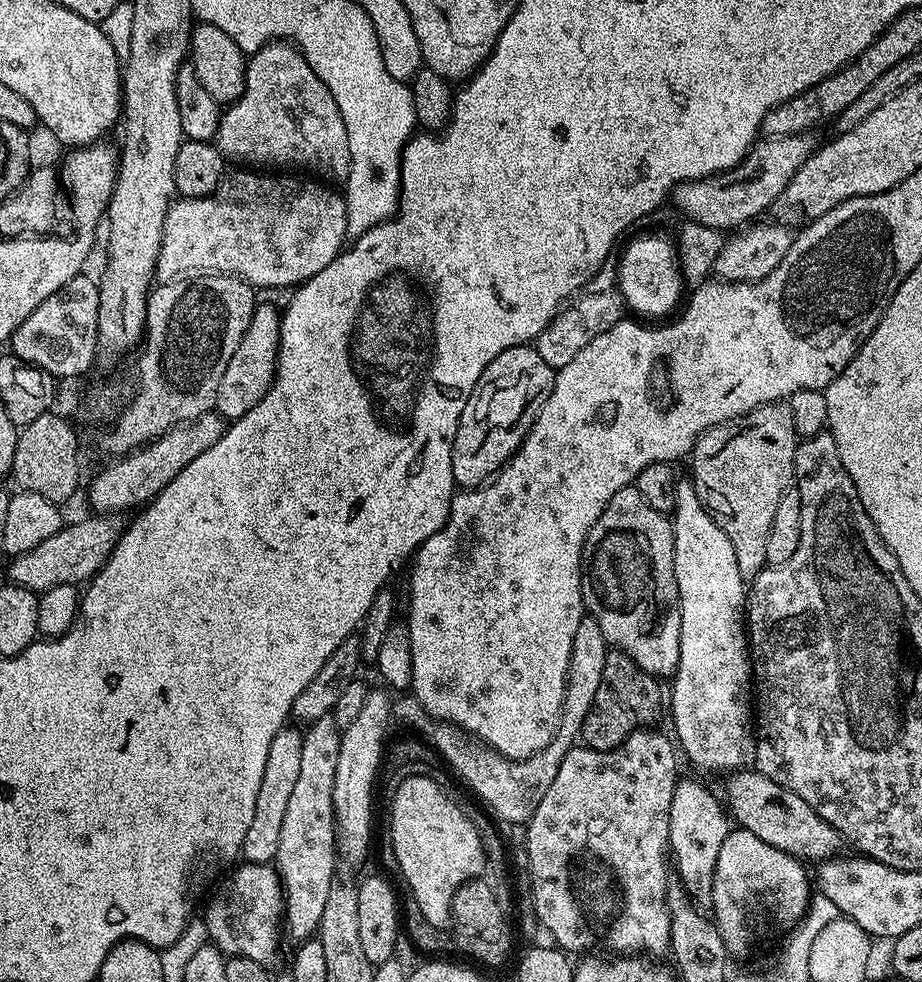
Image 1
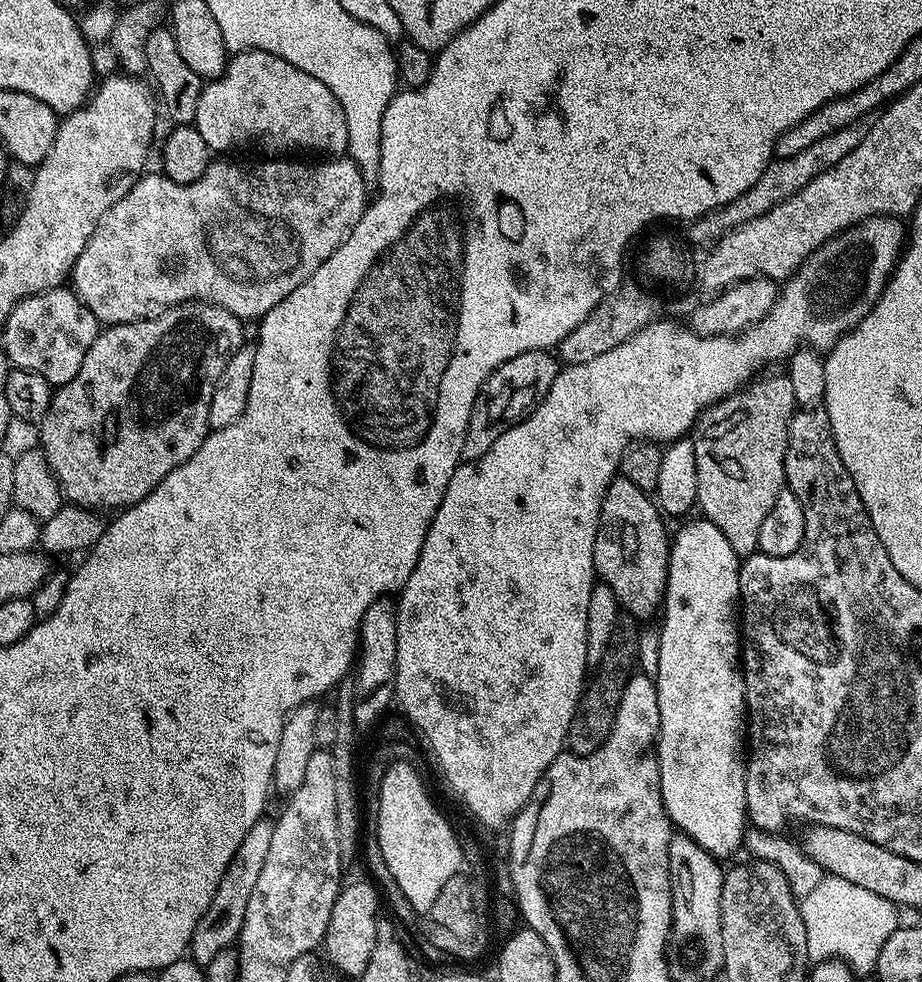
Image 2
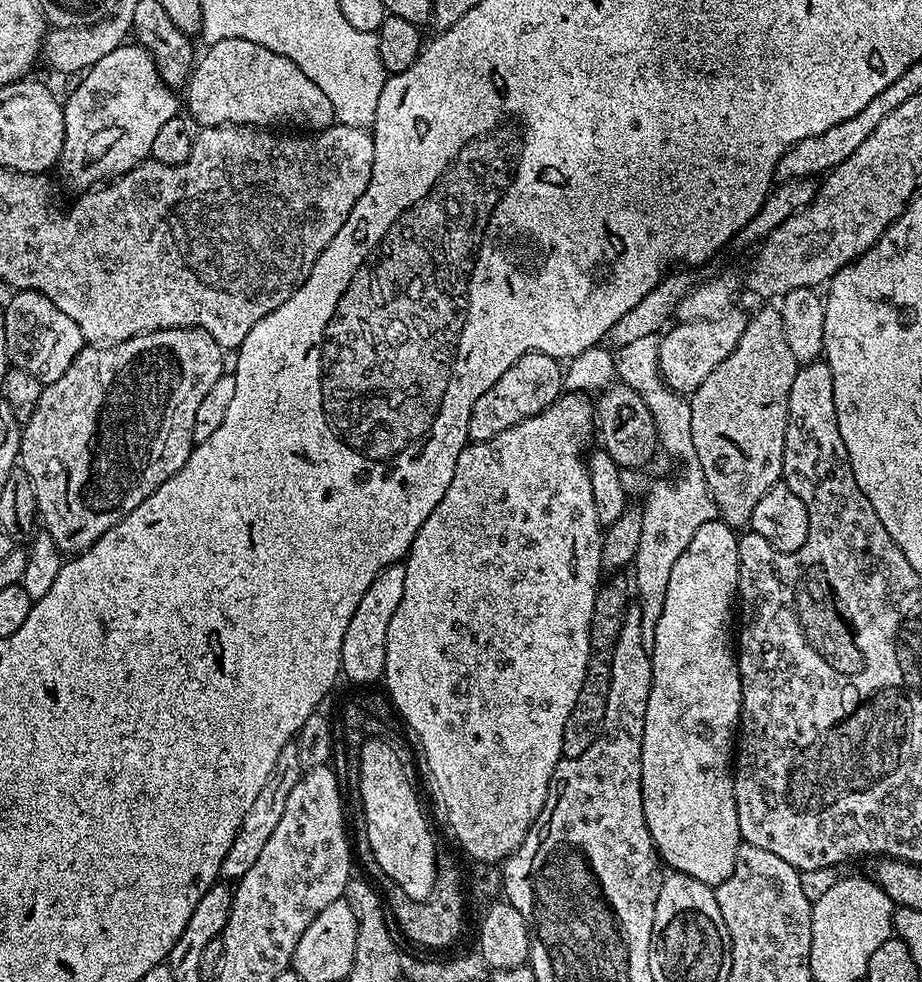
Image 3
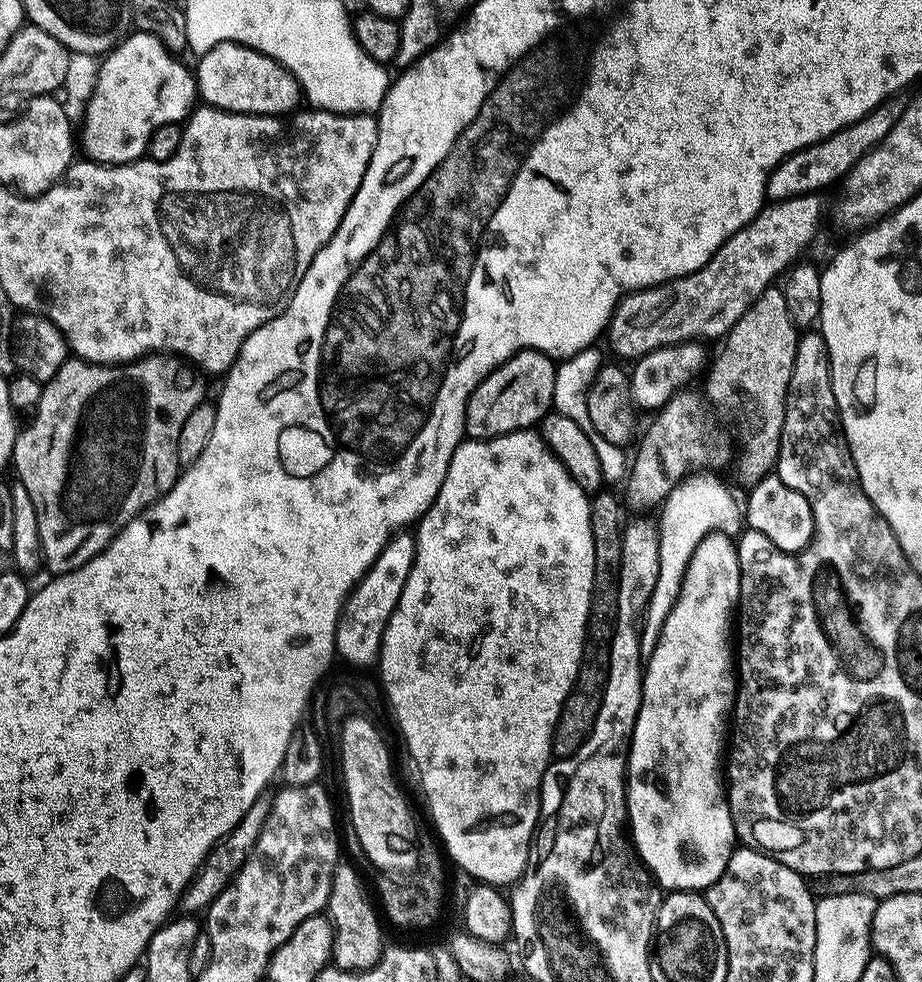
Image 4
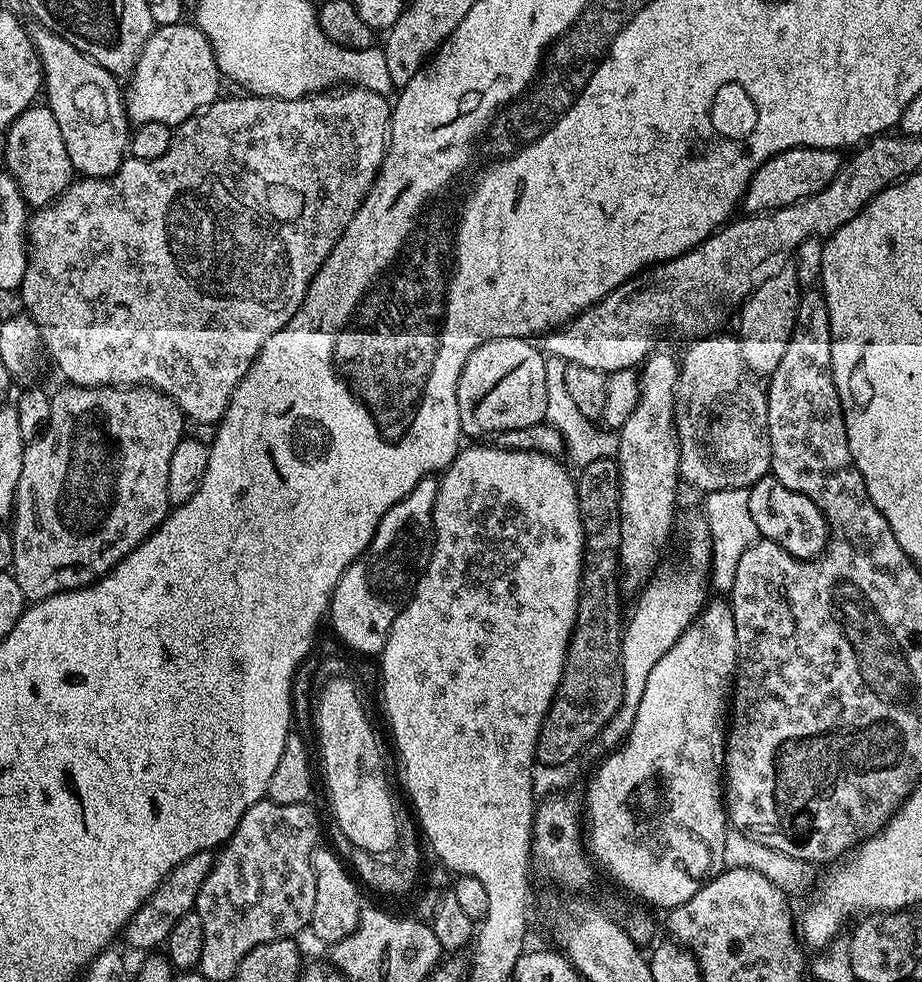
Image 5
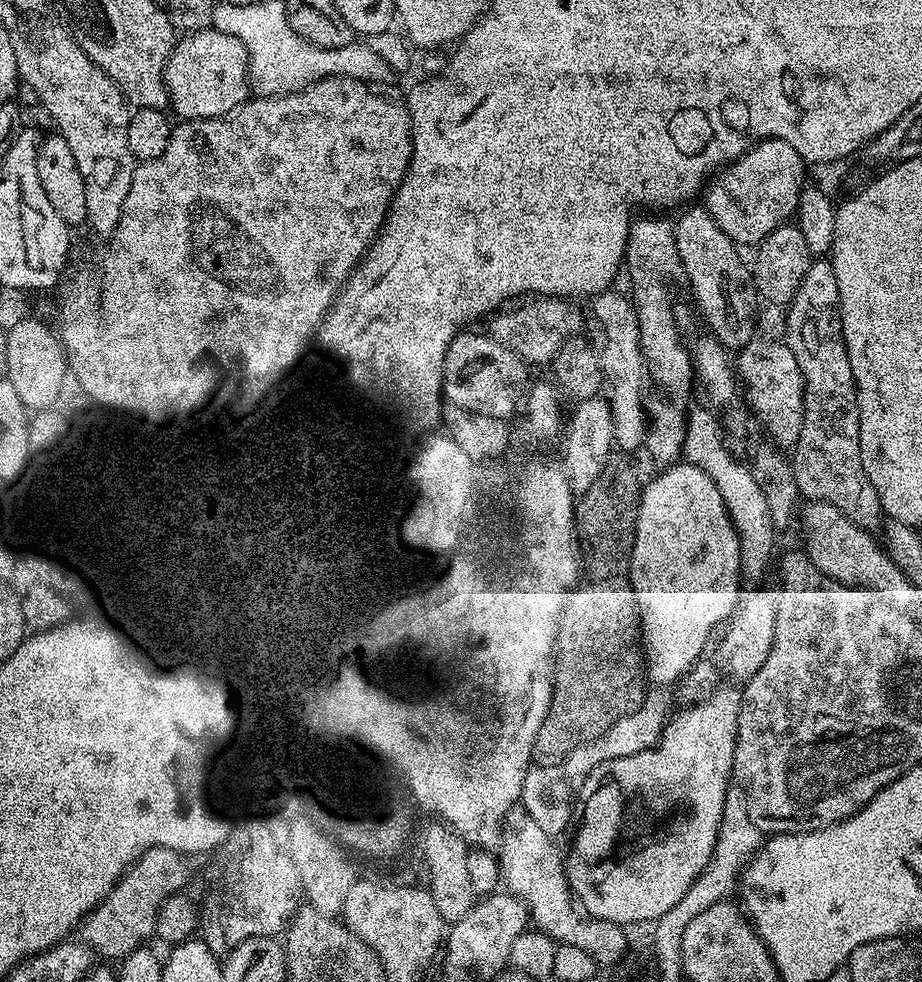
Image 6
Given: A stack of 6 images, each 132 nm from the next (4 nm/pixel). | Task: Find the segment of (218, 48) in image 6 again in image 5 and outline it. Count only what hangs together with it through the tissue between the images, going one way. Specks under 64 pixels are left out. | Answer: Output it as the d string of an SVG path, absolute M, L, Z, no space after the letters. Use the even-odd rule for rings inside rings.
M192 22L153 27L144 53L132 67L126 84L126 111L133 125L162 122L173 126L206 109L221 95L222 73L214 50Z

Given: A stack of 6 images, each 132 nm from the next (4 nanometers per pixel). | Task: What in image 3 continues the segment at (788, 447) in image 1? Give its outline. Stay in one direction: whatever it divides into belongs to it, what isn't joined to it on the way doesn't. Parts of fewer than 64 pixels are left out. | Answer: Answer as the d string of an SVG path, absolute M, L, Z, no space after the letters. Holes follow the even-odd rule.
M779 307L760 308L756 313L751 313L746 330L742 332L742 338L738 340L738 346L731 352L726 359L718 362L718 367L712 371L698 386L698 390L691 393L689 404L691 413L691 437L694 440L694 447L698 452L698 459L702 462L703 473L709 486L709 492L716 504L719 519L729 524L733 530L744 530L752 523L754 506L758 506L758 501L762 499L762 494L770 490L776 484L781 483L784 475L784 447L786 446L786 422L788 421L788 403L790 402L790 386L794 382L794 374L797 370L794 353L790 351L790 345L786 342L786 334L782 334L782 314Z

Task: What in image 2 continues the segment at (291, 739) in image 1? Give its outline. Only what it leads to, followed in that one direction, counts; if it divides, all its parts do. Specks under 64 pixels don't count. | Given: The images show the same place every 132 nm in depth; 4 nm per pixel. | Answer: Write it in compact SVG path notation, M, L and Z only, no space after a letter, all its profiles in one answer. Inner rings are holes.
M261 818L250 830L250 834L246 834L242 846L234 850L234 858L230 858L230 866L226 866L226 874L222 874L222 882L218 882L218 890L214 890L214 898L210 898L206 914L202 914L202 918L198 918L198 926L194 926L190 956L197 964L208 965L223 948L233 947L239 941L242 922L246 922L246 905L250 903L254 882L258 882L262 866L266 863L270 838L274 838L272 825L271 819Z

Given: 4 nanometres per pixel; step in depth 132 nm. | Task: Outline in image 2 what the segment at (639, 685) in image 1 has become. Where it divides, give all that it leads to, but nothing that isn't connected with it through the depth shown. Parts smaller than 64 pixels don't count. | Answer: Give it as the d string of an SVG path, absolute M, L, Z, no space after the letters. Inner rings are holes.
M624 622L617 623L614 634L604 651L604 659L598 665L600 673L596 677L593 675L587 681L584 694L580 697L580 705L576 708L574 718L570 722L566 748L575 756L590 754L606 742L612 729L612 717L616 711L616 704L620 701L624 683L629 677L627 668L630 666L632 668L637 663L639 638L640 632L634 625L624 624Z

